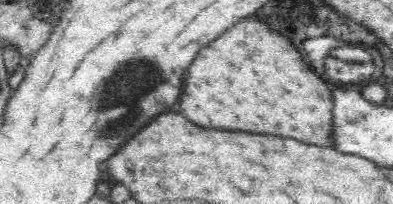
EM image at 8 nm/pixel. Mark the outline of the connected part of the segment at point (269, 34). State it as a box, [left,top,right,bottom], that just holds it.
[178,16,333,147]

